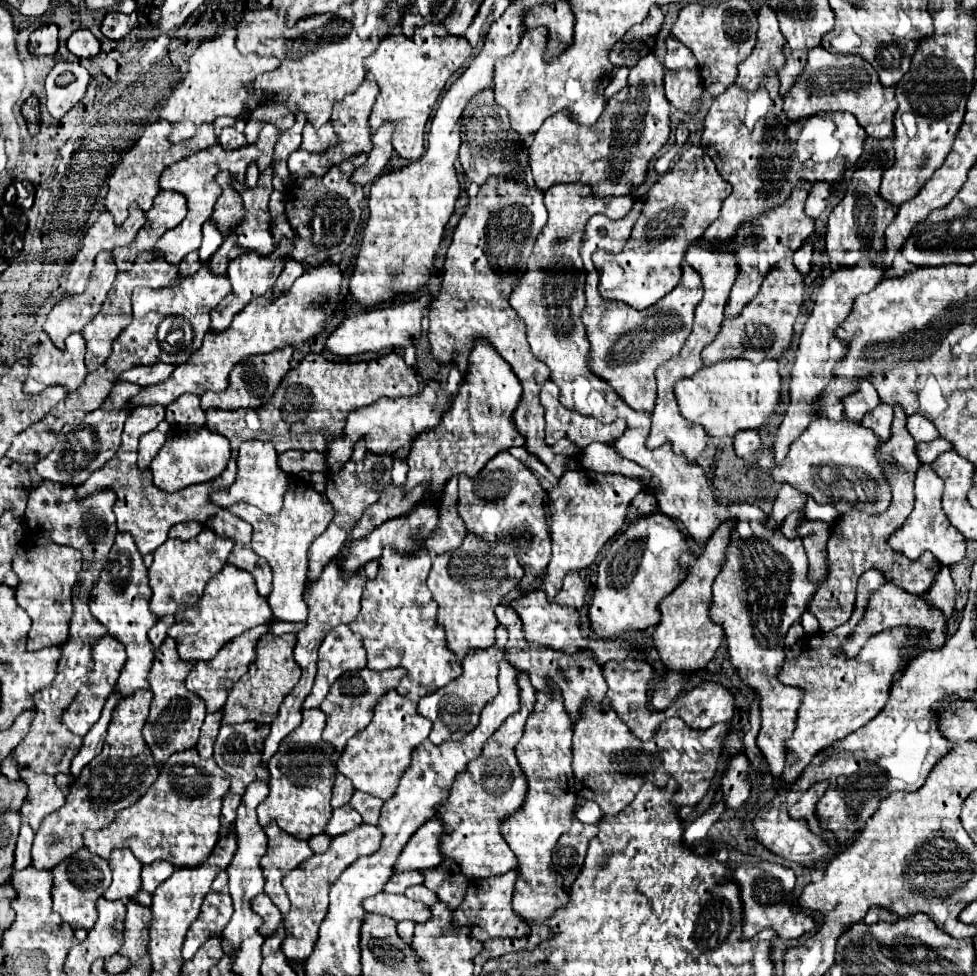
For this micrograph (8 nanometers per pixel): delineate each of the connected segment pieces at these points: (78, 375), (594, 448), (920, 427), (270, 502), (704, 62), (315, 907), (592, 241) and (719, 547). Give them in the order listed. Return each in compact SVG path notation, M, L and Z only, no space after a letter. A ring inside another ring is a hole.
M45 340L37 346L37 352L29 358L29 378L23 384L25 394L43 392L47 386L63 386L67 392L77 390L87 376L85 362L73 362L65 350L59 350Z
M589 444L583 450L581 456L581 464L585 470L593 470L593 472L601 472L601 474L621 474L627 478L635 478L639 482L643 482L645 486L651 482L651 472L635 466L633 462L629 462L627 458L619 456L611 446L605 444Z
M909 416L907 430L915 442L933 442L939 438L937 428L931 424L931 420L925 420L925 416Z
M259 440L241 442L237 466L239 466L239 470L237 470L235 482L229 488L217 490L211 494L213 504L217 504L221 508L229 508L233 504L247 502L247 504L257 506L265 514L277 514L283 506L283 494L287 490L287 484L285 484L285 472L277 466L277 452L275 452L273 444L271 442L259 442Z
M691 2L691 4L685 4L679 10L679 18L671 28L671 36L677 38L679 42L683 42L695 54L699 72L705 78L705 90L713 96L719 96L721 92L725 92L735 82L737 64L743 62L751 54L751 50L755 48L755 42L757 42L757 16L753 12L749 12L749 14L747 12L729 14L729 12L723 10L723 6L713 4L713 2Z
M361 824L361 826L353 828L353 832L335 836L331 840L327 852L311 856L299 868L285 874L283 880L285 880L285 890L289 894L289 900L291 900L291 912L285 918L287 936L281 944L281 948L289 960L305 960L313 952L321 920L325 918L325 912L329 906L329 888L331 888L333 880L337 880L337 876L349 864L353 864L353 860L357 860L361 856L371 856L373 852L377 852L379 846L381 846L381 830L371 824Z
M635 200L631 212L621 218L621 220L609 220L607 216L593 216L587 222L585 234L583 234L583 244L581 244L581 258L587 266L591 266L591 254L595 250L609 250L609 252L619 252L625 246L625 240L629 238L629 232L633 224L637 222L637 214L641 212L641 202Z
M721 524L717 528L717 532L711 536L711 540L707 542L703 554L697 558L697 562L693 564L693 568L689 570L687 578L667 596L661 600L659 604L659 612L661 612L661 620L655 626L653 632L653 646L659 652L659 660L665 666L665 678L663 682L659 682L653 688L651 694L651 708L653 710L665 710L669 708L669 704L679 696L679 692L683 690L687 678L699 670L703 670L709 660L715 656L717 648L723 644L725 636L721 626L713 624L709 618L709 606L711 606L711 586L715 576L719 574L723 560L725 560L725 550L729 546L729 532L731 532L731 524Z

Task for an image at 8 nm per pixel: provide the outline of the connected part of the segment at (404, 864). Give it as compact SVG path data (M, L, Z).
M427 820L415 834L409 844L405 844L405 852L397 858L395 872L405 870L427 870L435 868L443 862L439 852L439 836L441 836L443 824L439 820Z

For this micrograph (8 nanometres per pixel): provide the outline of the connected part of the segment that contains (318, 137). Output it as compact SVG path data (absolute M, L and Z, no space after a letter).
M329 122L325 126L321 126L319 130L315 130L311 124L305 124L303 144L301 144L303 150L313 152L313 154L321 154L327 148L331 148L333 144L335 144L335 130Z

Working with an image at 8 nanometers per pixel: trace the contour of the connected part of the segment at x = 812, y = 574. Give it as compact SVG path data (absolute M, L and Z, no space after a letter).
M791 514L783 526L781 532L787 538L801 536L805 544L805 552L809 556L809 578L815 582L823 582L827 576L827 540L829 540L829 524L821 520L803 520L799 528L795 528L797 514Z

